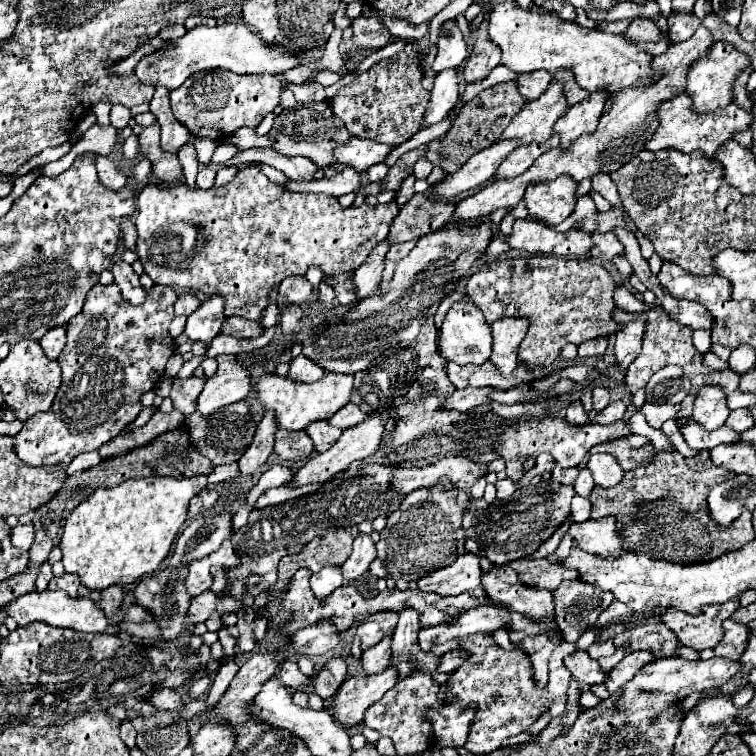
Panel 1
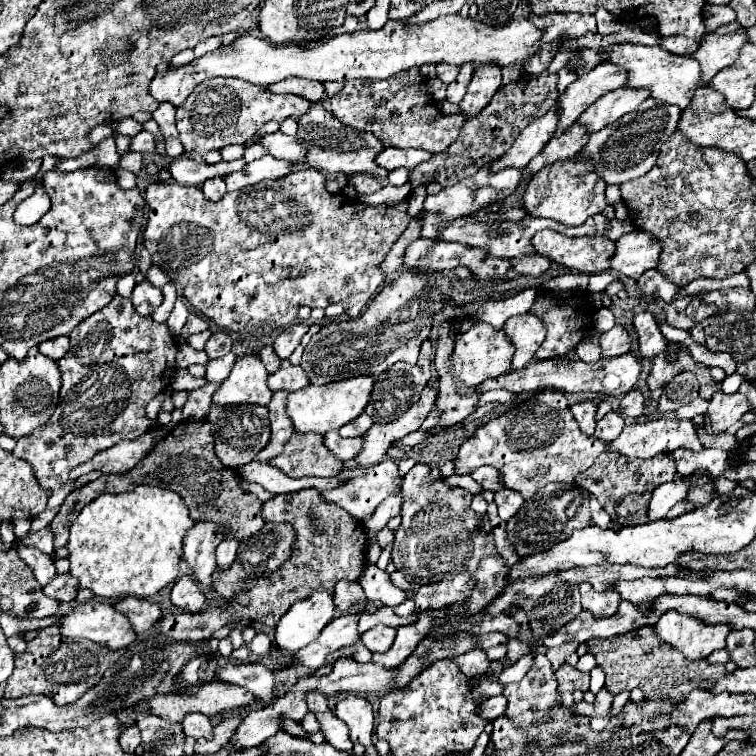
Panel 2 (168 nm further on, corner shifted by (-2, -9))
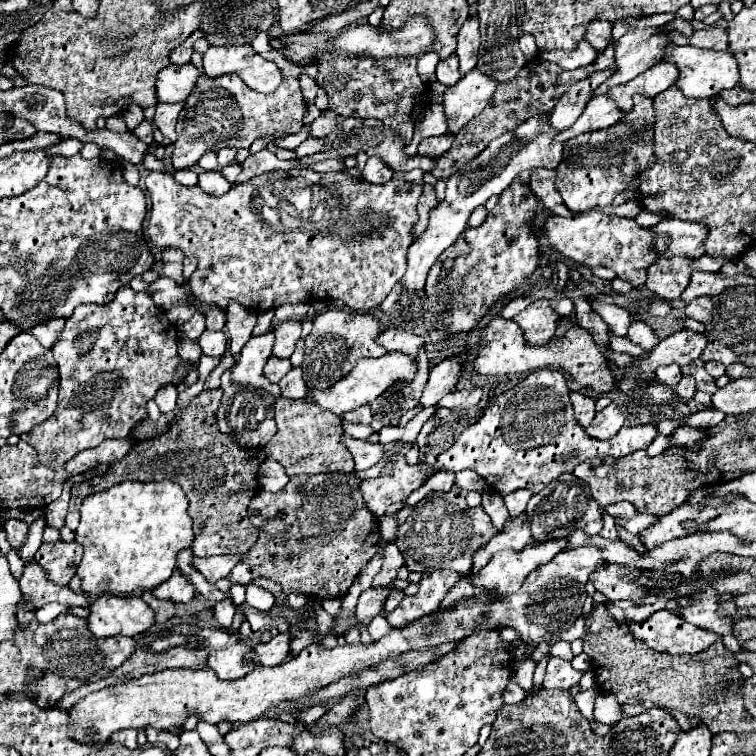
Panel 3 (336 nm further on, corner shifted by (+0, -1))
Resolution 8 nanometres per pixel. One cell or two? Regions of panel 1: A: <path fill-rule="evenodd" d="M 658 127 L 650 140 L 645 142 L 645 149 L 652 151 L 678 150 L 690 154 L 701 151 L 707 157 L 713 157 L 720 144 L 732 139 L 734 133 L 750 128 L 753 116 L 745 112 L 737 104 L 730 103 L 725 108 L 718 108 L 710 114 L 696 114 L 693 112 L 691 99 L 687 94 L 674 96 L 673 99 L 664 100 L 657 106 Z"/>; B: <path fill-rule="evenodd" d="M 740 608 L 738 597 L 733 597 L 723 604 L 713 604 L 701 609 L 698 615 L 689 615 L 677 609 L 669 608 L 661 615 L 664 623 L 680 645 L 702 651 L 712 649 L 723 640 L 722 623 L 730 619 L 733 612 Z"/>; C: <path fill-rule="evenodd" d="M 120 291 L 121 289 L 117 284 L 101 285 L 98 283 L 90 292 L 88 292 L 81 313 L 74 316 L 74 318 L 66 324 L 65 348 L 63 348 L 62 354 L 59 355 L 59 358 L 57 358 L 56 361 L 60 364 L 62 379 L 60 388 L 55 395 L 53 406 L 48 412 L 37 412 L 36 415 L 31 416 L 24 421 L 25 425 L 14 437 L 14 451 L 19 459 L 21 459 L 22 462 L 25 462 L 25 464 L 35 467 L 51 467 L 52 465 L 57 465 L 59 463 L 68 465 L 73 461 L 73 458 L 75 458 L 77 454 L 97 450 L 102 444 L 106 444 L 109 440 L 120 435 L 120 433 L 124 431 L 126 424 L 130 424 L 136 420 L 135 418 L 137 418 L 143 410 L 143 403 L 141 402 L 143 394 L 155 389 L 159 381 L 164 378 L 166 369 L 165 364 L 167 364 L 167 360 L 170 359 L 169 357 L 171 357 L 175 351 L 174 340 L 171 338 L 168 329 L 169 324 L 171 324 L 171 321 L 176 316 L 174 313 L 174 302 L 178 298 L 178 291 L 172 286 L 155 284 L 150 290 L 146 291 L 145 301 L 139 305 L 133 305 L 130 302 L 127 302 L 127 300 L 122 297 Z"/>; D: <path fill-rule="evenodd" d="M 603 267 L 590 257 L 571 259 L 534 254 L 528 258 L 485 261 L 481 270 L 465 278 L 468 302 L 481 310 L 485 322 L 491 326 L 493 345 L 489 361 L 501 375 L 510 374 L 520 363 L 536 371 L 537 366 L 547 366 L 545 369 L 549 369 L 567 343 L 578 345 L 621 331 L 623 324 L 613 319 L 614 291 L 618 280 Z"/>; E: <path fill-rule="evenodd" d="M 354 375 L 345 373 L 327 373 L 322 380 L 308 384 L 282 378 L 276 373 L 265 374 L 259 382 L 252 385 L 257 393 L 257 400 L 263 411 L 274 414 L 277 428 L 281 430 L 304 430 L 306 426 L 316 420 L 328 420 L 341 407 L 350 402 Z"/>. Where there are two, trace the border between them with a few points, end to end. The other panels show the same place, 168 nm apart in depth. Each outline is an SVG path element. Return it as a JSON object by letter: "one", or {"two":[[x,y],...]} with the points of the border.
{"A":"one","B":"one","C":"one","D":{"two":[[490,325],[496,319],[507,316],[523,317],[528,322],[516,352],[519,363]]},"E":"one"}

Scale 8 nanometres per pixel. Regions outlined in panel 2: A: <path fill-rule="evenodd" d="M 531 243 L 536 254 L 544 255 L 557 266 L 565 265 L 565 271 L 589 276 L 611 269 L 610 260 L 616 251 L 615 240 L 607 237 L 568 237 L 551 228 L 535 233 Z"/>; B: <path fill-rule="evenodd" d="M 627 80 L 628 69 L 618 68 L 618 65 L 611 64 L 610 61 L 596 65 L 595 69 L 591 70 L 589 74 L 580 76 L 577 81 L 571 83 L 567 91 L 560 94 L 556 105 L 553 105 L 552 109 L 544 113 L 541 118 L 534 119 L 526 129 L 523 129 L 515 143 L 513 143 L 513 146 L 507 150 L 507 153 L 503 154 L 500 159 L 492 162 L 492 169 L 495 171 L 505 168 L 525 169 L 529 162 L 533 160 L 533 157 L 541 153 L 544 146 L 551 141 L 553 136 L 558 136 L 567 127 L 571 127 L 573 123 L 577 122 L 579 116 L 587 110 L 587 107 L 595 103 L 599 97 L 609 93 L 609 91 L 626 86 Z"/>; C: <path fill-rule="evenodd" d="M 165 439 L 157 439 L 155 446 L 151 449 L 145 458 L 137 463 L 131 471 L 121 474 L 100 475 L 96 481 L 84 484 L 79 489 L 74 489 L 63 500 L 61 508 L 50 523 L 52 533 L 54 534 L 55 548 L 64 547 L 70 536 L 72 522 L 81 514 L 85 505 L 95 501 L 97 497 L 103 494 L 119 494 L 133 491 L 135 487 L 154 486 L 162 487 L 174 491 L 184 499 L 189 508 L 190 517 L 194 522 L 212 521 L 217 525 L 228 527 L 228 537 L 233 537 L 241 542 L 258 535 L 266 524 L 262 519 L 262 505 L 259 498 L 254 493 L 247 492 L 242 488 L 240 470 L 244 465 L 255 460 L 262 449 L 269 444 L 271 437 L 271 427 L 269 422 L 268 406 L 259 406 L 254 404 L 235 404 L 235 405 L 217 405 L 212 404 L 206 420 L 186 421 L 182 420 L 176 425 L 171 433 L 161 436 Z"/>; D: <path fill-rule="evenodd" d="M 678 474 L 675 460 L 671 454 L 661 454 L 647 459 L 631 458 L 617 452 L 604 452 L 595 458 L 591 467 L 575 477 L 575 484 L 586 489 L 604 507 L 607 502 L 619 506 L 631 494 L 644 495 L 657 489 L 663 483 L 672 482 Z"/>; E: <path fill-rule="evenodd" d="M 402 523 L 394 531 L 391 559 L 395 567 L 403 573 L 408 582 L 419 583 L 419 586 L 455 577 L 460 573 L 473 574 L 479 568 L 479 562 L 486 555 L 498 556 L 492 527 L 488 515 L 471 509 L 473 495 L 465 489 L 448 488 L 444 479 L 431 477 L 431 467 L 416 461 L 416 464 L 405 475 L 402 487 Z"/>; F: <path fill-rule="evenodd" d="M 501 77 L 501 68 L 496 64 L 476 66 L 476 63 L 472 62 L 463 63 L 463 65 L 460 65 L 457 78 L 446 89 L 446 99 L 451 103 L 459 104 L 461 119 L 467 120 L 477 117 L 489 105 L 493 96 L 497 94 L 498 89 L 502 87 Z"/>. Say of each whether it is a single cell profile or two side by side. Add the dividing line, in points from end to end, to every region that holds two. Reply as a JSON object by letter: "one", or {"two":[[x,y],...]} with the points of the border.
{"A":"one","B":{"two":[[556,105],[559,109],[554,131],[555,135]]},"C":{"two":[[206,420],[212,434],[215,455],[225,466],[239,470]]},"D":"one","E":"one","F":{"two":[[476,66],[467,85],[459,103]]}}

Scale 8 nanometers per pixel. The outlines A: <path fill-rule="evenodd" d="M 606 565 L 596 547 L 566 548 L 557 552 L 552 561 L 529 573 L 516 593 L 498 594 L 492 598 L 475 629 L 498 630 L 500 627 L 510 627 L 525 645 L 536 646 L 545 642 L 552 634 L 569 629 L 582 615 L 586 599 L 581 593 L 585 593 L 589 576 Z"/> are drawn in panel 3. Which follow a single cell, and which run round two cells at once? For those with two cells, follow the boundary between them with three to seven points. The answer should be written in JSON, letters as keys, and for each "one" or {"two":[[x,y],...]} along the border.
{"A":"one"}

